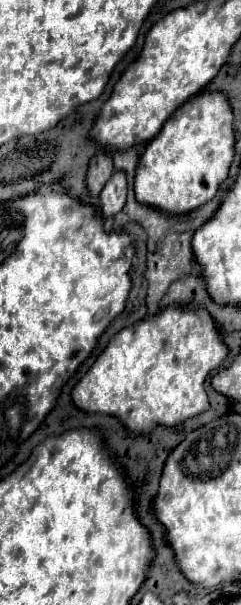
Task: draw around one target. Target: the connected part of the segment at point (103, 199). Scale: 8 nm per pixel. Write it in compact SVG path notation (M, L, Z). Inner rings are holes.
M114 173L108 181L108 185L100 193L100 207L98 213L102 217L112 217L118 211L122 211L126 203L126 177L124 173Z

